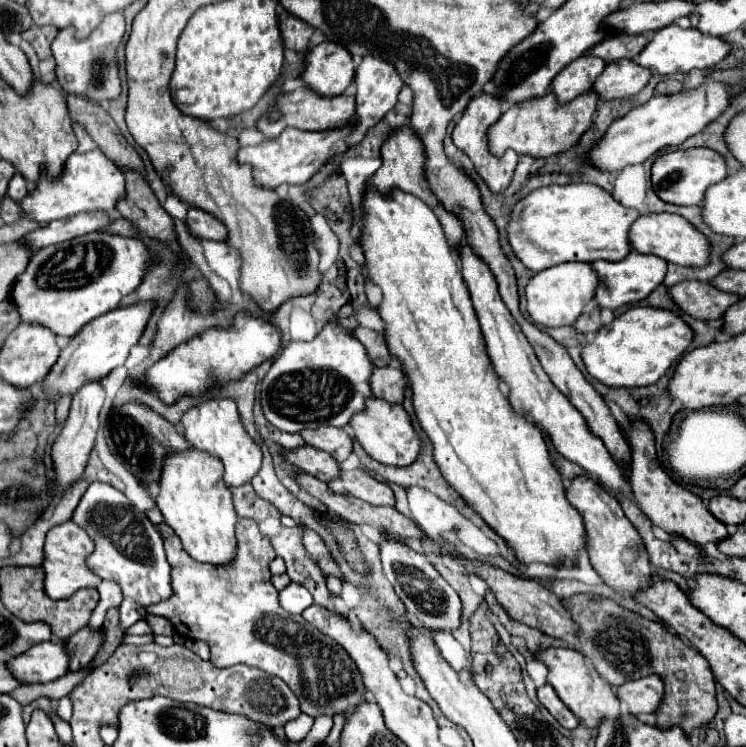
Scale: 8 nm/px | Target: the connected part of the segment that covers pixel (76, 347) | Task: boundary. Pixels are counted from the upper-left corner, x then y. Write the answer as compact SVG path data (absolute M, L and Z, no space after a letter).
M155 301L133 303L133 305L127 305L127 307L117 307L111 313L101 315L99 319L93 319L91 323L87 323L71 339L71 343L61 351L59 361L53 365L51 373L43 379L45 381L45 391L47 393L53 391L55 399L63 393L73 395L85 383L101 381L115 367L121 367L129 357L129 349L139 341L141 333L145 331L145 325L147 325L153 309L155 309Z

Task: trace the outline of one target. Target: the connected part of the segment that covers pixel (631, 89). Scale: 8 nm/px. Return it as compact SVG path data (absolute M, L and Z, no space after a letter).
M617 59L615 63L607 63L593 89L605 99L633 97L647 85L651 75L653 73L647 71L647 67L639 67L633 59Z

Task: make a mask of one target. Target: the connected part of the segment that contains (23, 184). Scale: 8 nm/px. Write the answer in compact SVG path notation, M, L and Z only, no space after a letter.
M15 173L15 175L11 177L11 183L9 183L9 189L7 189L7 195L9 195L11 199L15 199L15 201L21 201L23 195L27 195L27 181L23 179L23 175Z

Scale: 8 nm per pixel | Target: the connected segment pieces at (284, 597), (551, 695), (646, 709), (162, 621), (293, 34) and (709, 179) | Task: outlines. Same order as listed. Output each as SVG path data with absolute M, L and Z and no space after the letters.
M291 581L279 591L279 605L289 613L303 613L309 605L313 605L313 599L305 587L299 587L299 583Z
M543 685L537 689L537 699L539 703L567 729L575 729L579 725L579 719L561 703L561 699L557 697L555 689L551 685Z
M657 675L643 677L639 681L625 683L615 691L619 701L625 701L629 707L629 713L633 717L647 717L657 711L661 699L663 699L663 683Z
M148 614L146 621L151 627L154 635L167 635L173 637L176 633L173 624L164 617Z
M279 5L279 27L281 27L281 37L287 49L293 51L305 51L307 49L307 41L313 35L313 27L305 21L301 21L299 17L287 13L281 5Z
M705 147L665 153L665 155L657 157L651 167L653 191L657 193L659 199L673 203L673 205L699 205L703 201L707 187L715 185L717 181L721 181L725 177L727 177L725 159L719 153L705 149Z

